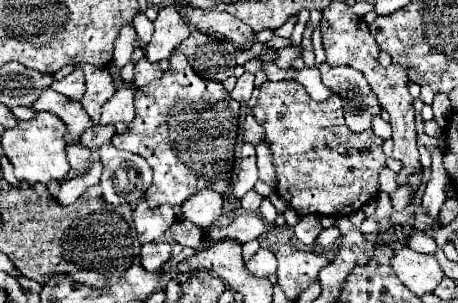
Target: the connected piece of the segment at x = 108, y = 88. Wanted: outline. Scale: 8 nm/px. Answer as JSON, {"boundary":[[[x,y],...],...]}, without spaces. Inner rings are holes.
{"boundary":[[[89,63],[66,65],[55,73],[53,77],[55,80],[61,80],[72,72],[74,68],[81,68],[83,69],[83,73],[85,73],[87,91],[85,91],[85,97],[83,97],[81,103],[83,103],[85,111],[91,115],[91,119],[97,123],[103,105],[105,105],[105,103],[115,95],[115,91],[117,91],[117,89],[115,89],[115,83],[113,83],[113,77],[111,77],[111,73],[109,73],[107,67],[95,67],[95,65],[89,65]]]}

